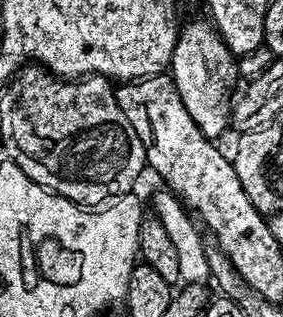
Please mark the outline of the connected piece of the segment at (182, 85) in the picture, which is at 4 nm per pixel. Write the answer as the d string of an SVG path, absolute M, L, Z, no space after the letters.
M210 20L191 21L182 26L177 47L173 51L173 59L169 76L175 81L177 91L183 97L185 111L193 115L193 123L201 131L201 135L219 139L223 132L228 132L231 123L231 110L235 81L240 80L236 54L217 32Z

